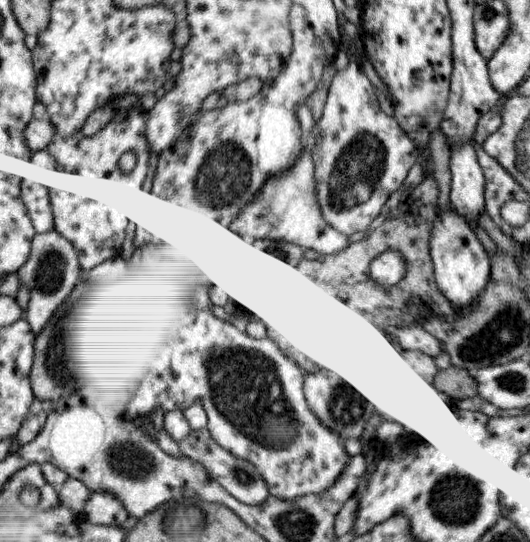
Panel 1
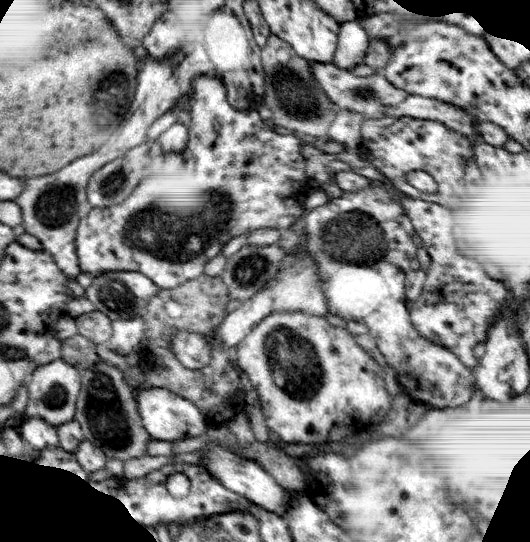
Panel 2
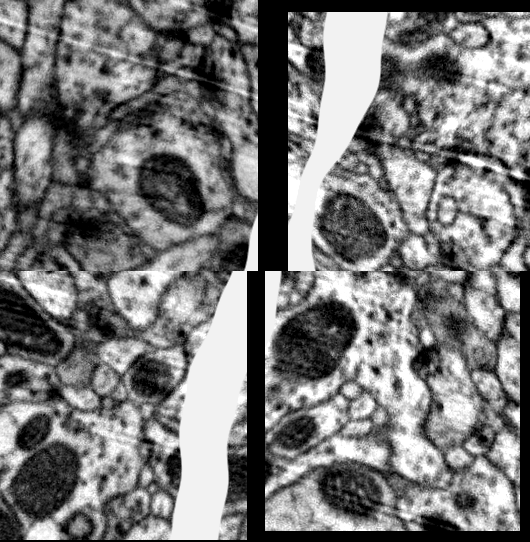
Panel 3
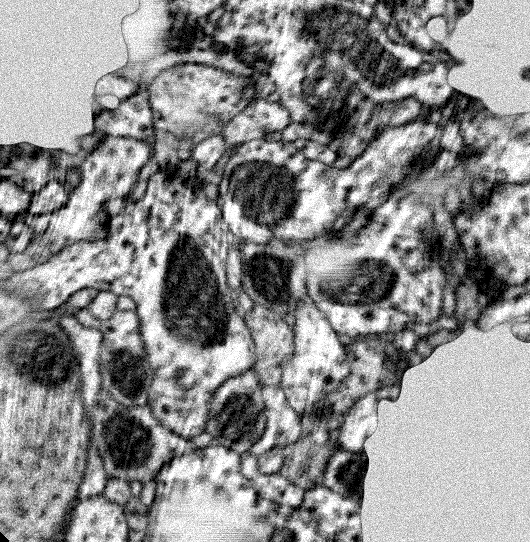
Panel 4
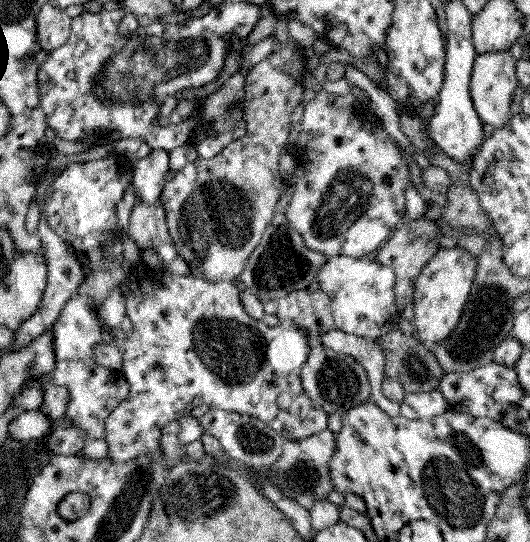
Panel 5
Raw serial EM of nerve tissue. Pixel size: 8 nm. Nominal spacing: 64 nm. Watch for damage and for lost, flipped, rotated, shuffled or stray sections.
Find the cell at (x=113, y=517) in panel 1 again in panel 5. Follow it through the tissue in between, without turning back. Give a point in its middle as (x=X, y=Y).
(x=192, y=350)

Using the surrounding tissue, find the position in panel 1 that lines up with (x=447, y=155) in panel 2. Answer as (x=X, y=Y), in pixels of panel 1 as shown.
(x=84, y=163)

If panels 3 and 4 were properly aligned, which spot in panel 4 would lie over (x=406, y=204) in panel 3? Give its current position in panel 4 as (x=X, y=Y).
(x=247, y=133)

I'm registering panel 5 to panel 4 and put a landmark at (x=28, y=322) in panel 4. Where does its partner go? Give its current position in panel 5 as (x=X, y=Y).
(x=162, y=484)

